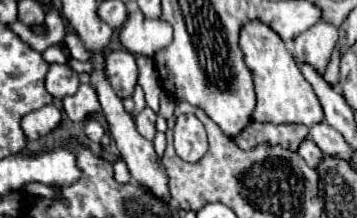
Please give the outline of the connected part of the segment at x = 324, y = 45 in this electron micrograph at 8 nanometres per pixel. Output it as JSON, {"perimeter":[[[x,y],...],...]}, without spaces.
{"perimeter":[[[318,22],[294,40],[294,58],[298,64],[310,64],[316,72],[324,74],[336,40],[338,30],[328,22]]]}

